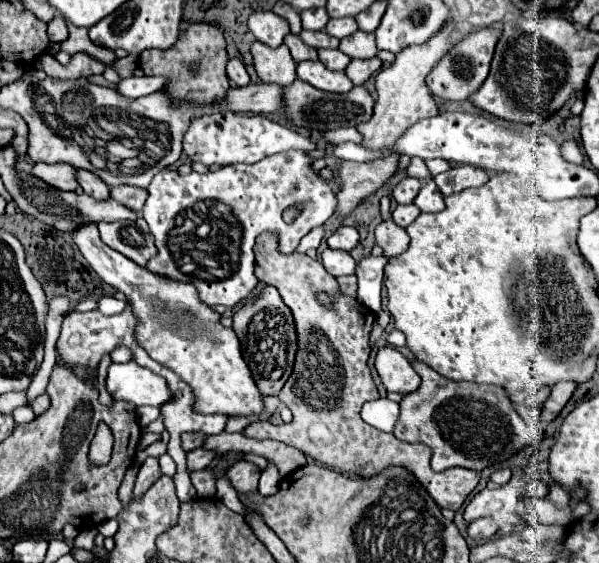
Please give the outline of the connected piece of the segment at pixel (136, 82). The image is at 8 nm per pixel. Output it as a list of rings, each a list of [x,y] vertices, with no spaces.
[[[130,77],[130,79],[120,81],[118,91],[130,99],[136,99],[136,97],[144,97],[144,95],[162,91],[162,89],[166,89],[168,83],[170,83],[168,77]]]

